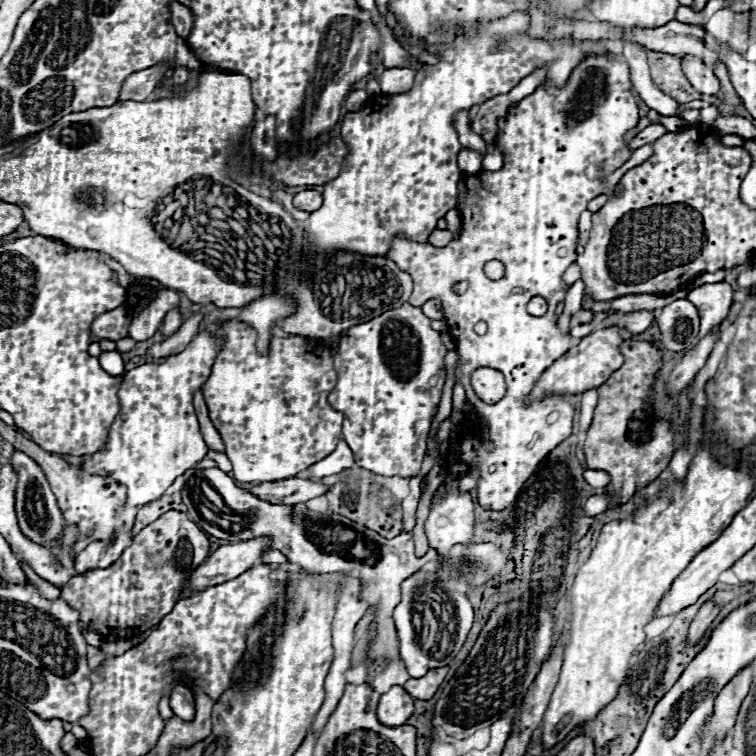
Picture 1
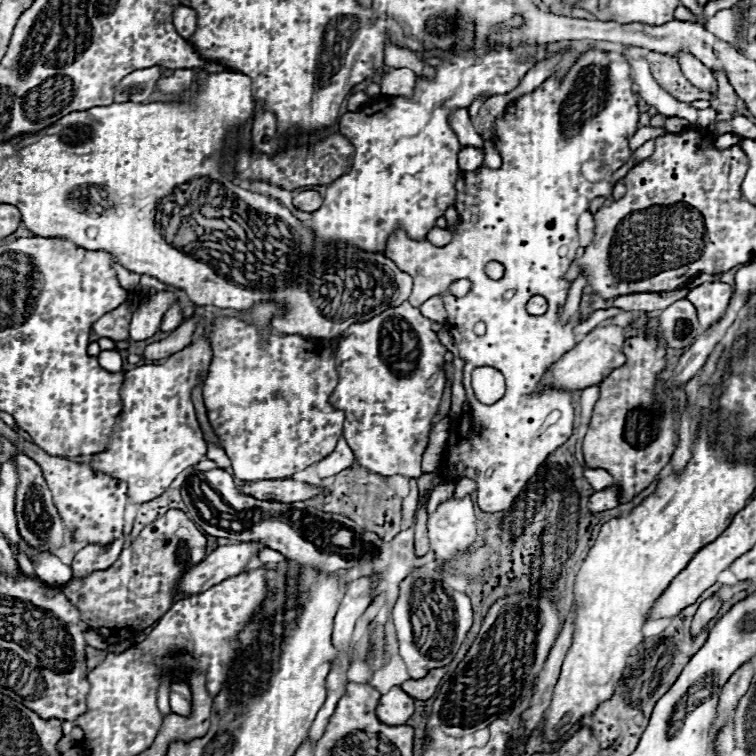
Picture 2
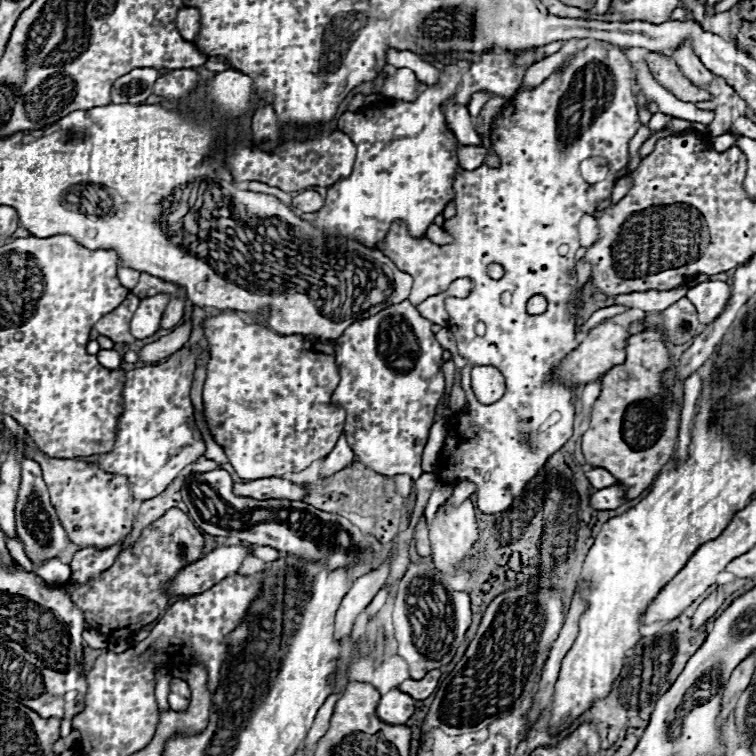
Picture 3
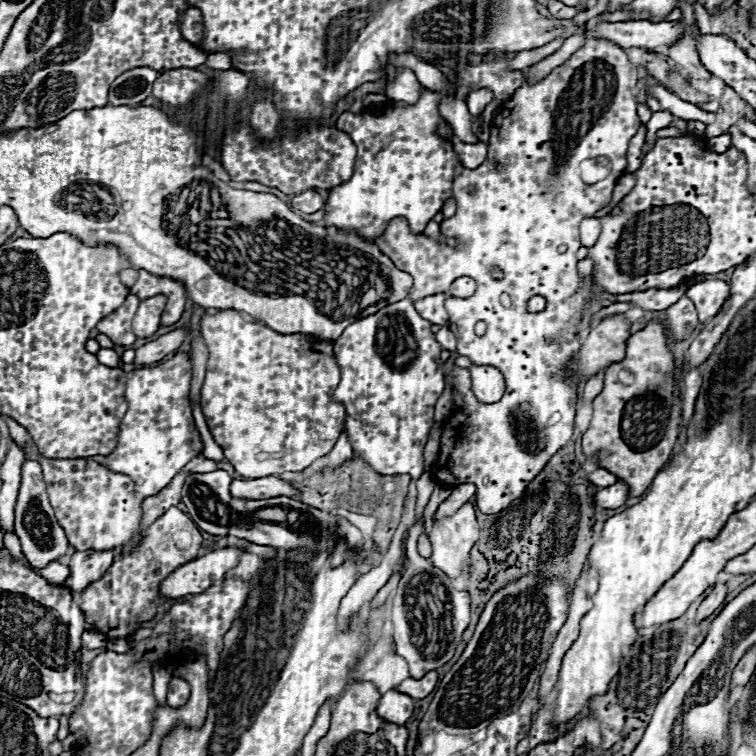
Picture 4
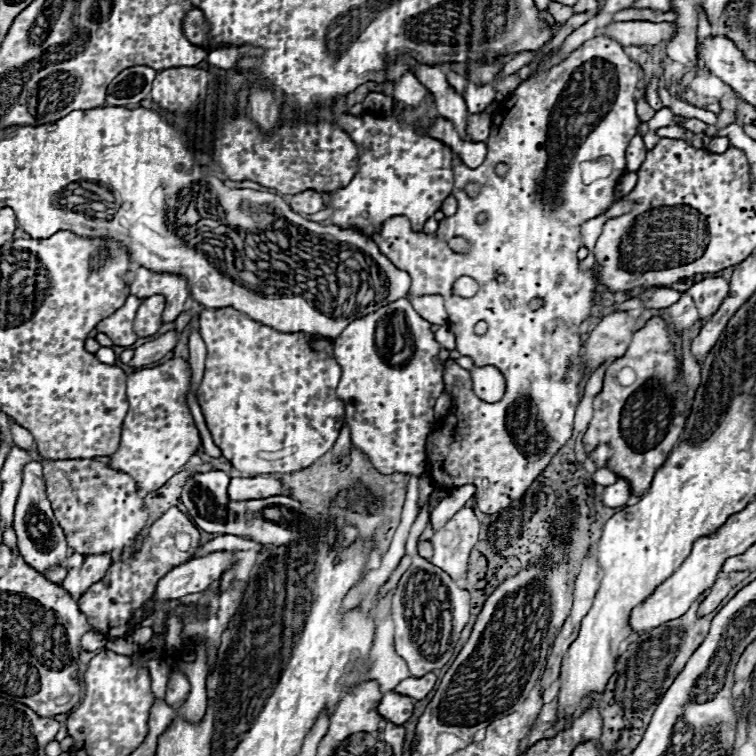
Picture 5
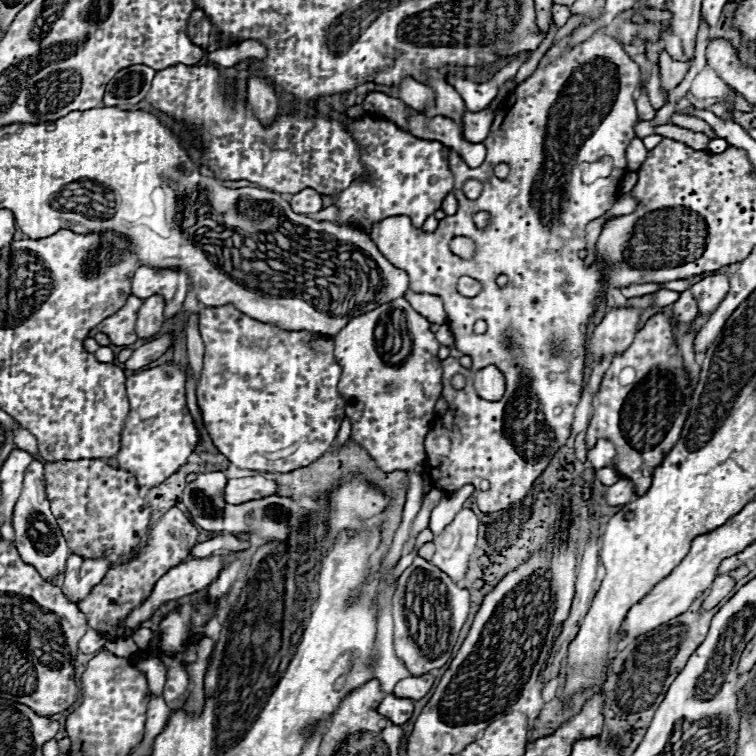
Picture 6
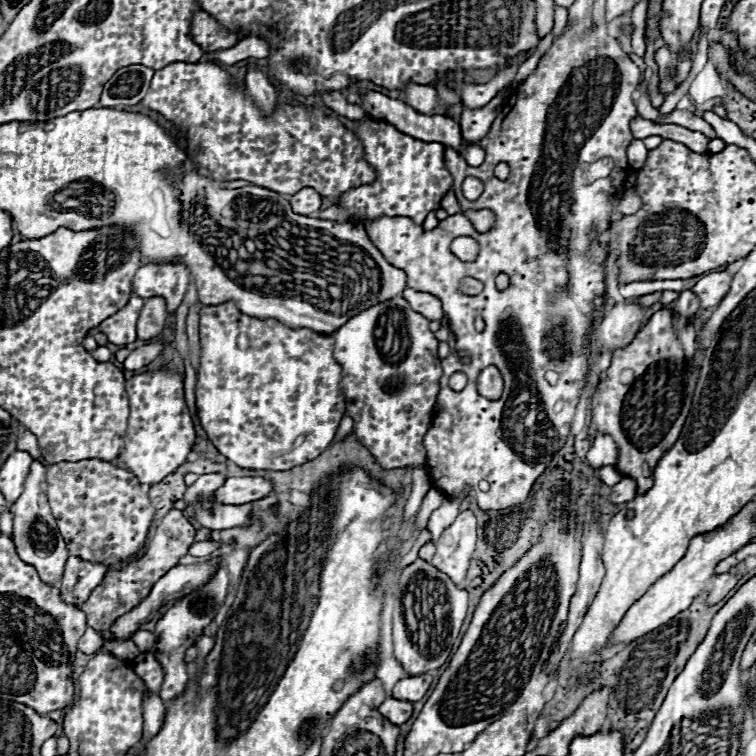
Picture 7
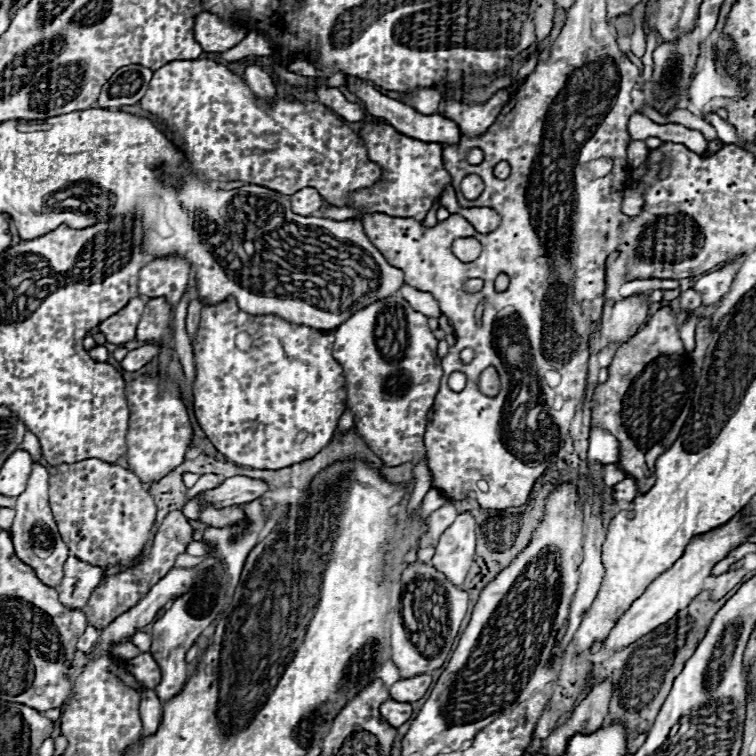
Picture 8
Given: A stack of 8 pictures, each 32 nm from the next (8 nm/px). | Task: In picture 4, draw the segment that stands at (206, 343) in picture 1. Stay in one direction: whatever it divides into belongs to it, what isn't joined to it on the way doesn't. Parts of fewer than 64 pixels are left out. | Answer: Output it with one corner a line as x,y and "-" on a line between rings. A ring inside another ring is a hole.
176,352
170,360
154,368
138,368
126,374
126,402
128,410
120,422
116,450
100,458
100,464
112,472
132,478
134,492
140,500
156,496
170,480
196,456
202,454
204,444
194,426
192,406
188,400
192,380
192,356

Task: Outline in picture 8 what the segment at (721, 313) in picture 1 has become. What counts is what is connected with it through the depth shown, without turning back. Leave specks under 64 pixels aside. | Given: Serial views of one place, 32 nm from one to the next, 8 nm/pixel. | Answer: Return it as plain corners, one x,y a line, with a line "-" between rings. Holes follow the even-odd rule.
726,264
720,270
704,274
694,284
696,292
700,292
700,296
702,296
702,304
712,306
712,304
720,302
724,298
724,294
730,290
730,284
732,284
734,276
736,276
736,272
732,272
732,264

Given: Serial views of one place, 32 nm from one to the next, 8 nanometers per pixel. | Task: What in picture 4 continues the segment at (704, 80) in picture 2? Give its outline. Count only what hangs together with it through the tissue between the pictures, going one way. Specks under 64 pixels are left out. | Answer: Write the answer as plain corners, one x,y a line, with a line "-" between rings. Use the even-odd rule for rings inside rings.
690,34
682,36
670,50
668,58
672,58
680,68
684,76
690,76
692,80
710,80
712,74
700,64
700,58
696,54
694,38

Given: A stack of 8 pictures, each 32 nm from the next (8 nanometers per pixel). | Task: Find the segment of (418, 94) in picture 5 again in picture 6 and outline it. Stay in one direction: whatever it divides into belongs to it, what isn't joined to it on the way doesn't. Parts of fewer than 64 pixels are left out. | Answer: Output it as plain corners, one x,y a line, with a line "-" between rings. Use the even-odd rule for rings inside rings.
410,76
400,82
396,96
414,110
428,110
434,106
434,92
426,84
420,84
418,80
412,80

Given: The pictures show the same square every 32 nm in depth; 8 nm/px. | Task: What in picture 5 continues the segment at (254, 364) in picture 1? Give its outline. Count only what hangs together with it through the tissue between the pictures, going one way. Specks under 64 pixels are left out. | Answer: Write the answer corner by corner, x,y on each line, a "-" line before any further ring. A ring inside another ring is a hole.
216,308
216,310
202,310
200,314
200,334
206,342
208,356
206,356
206,370
202,384
198,388
198,402
202,408
202,414
206,418
206,426
214,438
214,442
220,446
224,458
232,462
232,466
248,476
262,476
262,474
286,474
286,472
296,472
302,468
308,468
314,460
330,452
330,448
336,442
336,436
340,434
340,428
344,424
344,402
336,398
336,384
340,382
340,366
336,364
332,356
332,340
318,338
314,334
298,332
298,334
284,334
278,332
266,324
260,324
256,320
246,318
242,312
234,308

